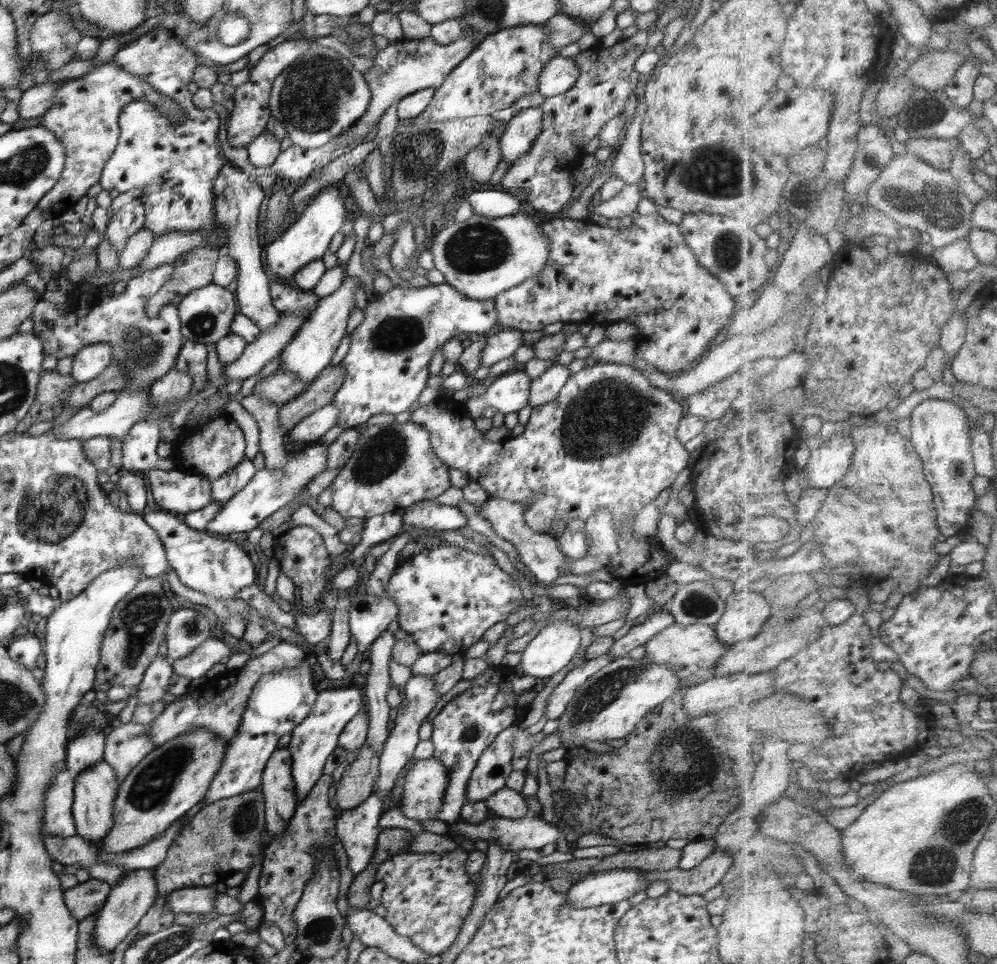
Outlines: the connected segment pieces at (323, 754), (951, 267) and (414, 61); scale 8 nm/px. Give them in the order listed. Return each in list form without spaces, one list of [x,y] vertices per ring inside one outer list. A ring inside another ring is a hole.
[[[358,685],[324,689],[317,694],[311,713],[294,730],[291,730],[289,752],[292,760],[292,780],[296,798],[302,802],[309,797],[310,790],[324,775],[324,766],[338,747],[339,736],[348,721],[360,712],[365,694]]]
[[[970,236],[959,238],[950,246],[934,250],[934,258],[946,270],[946,273],[966,273],[976,270],[981,264],[978,255],[973,251],[972,239]]]
[[[463,34],[452,44],[438,44],[432,37],[421,39],[404,39],[390,43],[379,50],[374,57],[374,65],[363,74],[371,92],[371,101],[366,112],[352,124],[347,133],[353,139],[364,139],[373,126],[377,127],[380,116],[386,109],[395,108],[403,98],[422,89],[439,89],[447,77],[473,51],[474,41]]]

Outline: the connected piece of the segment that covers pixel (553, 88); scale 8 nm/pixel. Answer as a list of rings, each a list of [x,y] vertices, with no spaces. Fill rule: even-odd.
[[[558,54],[542,69],[538,77],[538,93],[544,98],[559,96],[570,91],[579,77],[576,61]]]

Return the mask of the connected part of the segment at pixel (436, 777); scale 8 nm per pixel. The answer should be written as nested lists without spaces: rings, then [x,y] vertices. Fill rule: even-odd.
[[[430,758],[414,760],[405,777],[400,809],[404,816],[418,822],[436,820],[448,787],[446,767]]]

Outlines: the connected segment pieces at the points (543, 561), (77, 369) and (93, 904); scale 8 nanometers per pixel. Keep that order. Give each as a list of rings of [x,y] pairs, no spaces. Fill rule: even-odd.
[[[533,496],[527,502],[510,502],[508,500],[489,497],[489,499],[481,505],[481,516],[484,520],[488,520],[492,525],[495,534],[504,538],[506,542],[511,542],[520,557],[520,567],[528,569],[537,578],[540,585],[548,586],[550,582],[558,579],[560,575],[564,575],[562,570],[566,565],[568,557],[562,554],[557,540],[548,533],[536,532],[532,530],[525,521],[523,510],[537,496]]]
[[[88,344],[74,356],[71,375],[81,383],[96,378],[112,362],[110,344]]]
[[[89,879],[74,888],[64,889],[64,905],[70,914],[81,921],[102,908],[110,894],[111,886],[102,880]]]

